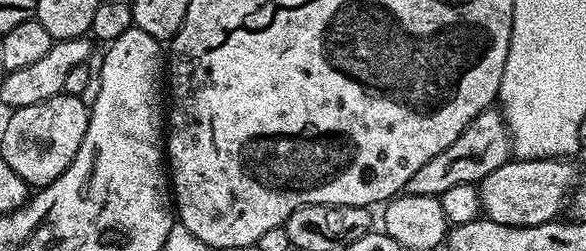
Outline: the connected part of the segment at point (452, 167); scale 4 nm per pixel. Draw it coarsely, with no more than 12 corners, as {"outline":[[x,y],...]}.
{"outline":[[484,109],[410,175],[407,192],[476,185],[512,156],[503,112]]}

